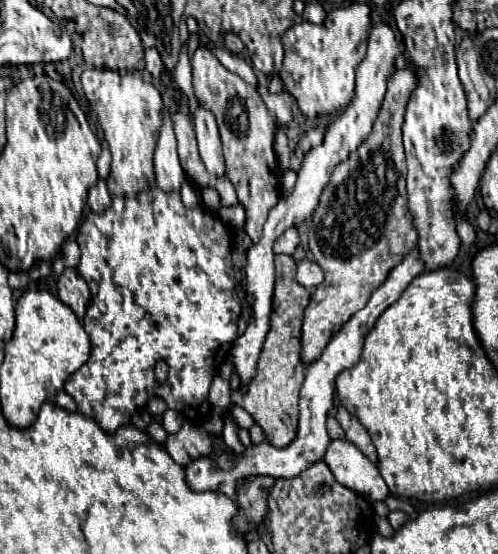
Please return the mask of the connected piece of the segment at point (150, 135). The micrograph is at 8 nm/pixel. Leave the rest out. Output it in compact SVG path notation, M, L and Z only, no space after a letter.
M88 68L82 72L82 88L98 114L98 122L112 152L112 170L108 176L108 190L112 196L134 198L138 192L148 190L154 182L152 154L158 142L164 104L156 86L142 78L140 72L120 74L110 68Z

